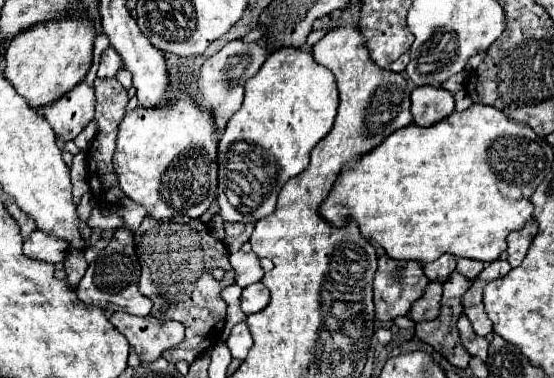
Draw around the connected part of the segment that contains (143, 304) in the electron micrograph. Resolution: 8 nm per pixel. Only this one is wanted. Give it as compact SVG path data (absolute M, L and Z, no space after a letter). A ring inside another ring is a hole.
M116 230L110 244L88 266L86 276L76 286L76 296L86 306L98 306L110 312L122 310L136 316L148 316L152 302L138 292L138 286L136 286L138 278L140 278L140 264L134 252L134 236L130 230Z

